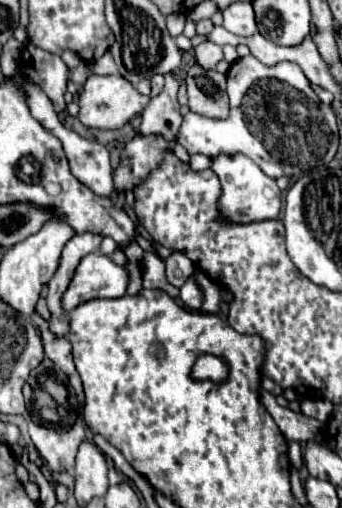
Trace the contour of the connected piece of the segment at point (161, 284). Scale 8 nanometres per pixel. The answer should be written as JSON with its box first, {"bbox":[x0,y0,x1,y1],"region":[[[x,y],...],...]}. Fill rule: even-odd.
{"bbox":[143,252,179,298],"region":[[[145,252],[145,260],[143,260],[143,288],[157,288],[169,294],[171,298],[179,298],[179,288],[171,286],[165,278],[163,260],[149,252]]]}

